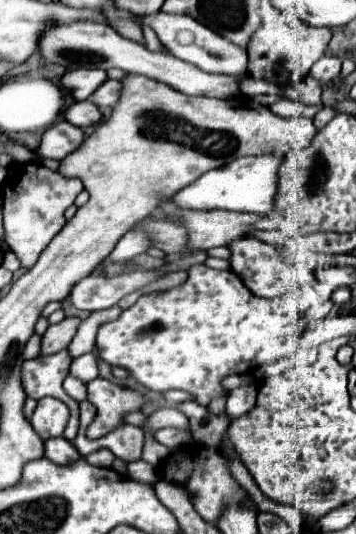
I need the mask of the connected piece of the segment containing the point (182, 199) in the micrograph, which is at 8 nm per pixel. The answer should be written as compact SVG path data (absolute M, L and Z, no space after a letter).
M258 155L258 157L238 157L230 165L212 169L198 177L188 187L180 189L172 203L180 209L190 211L212 211L212 209L226 209L226 211L244 211L244 213L266 213L274 207L274 195L278 185L278 169L280 159L276 155Z

